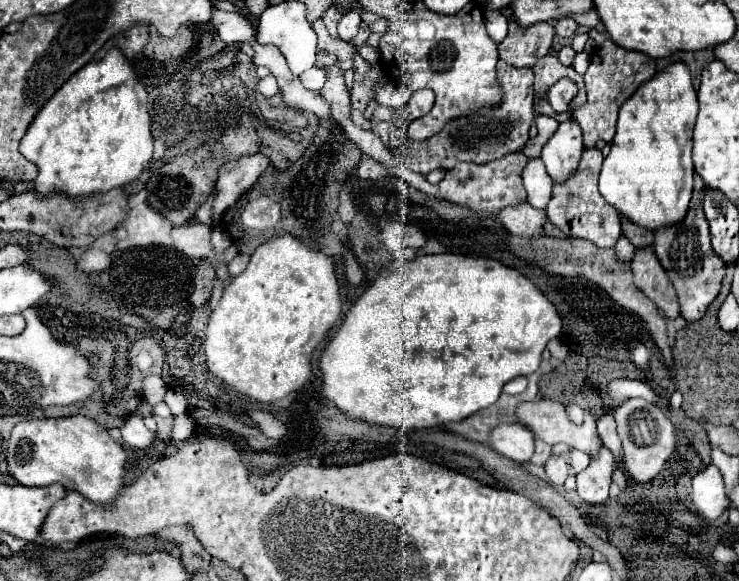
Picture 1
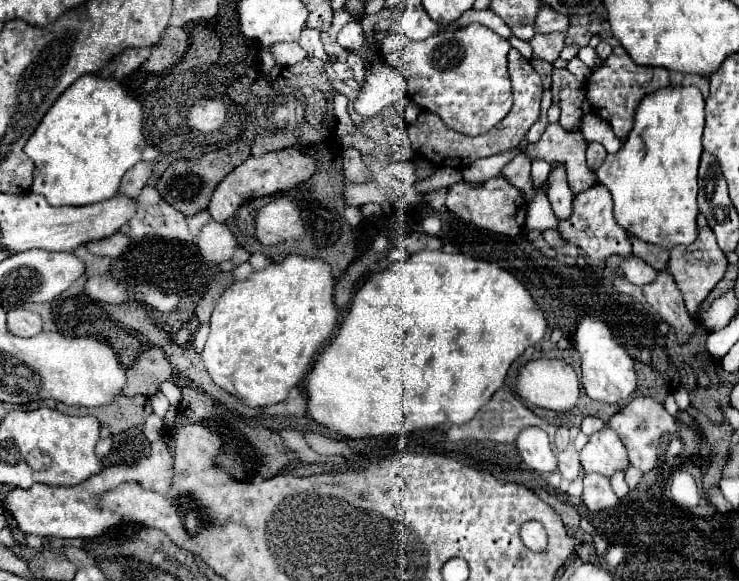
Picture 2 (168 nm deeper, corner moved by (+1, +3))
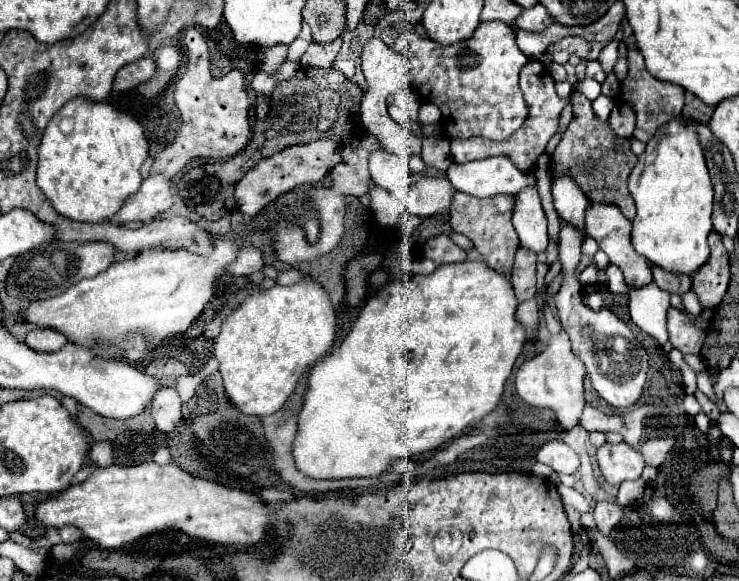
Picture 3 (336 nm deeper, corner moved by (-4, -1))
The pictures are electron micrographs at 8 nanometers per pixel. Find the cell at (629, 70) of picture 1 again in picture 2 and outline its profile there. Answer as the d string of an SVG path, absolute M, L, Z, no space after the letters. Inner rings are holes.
M615 46L611 56L591 72L591 76L585 82L585 96L591 104L591 112L607 120L615 132L617 138L627 138L631 124L633 124L633 114L635 108L641 100L641 96L669 86L669 72L665 68L657 66L641 66L631 60L627 50L623 46Z

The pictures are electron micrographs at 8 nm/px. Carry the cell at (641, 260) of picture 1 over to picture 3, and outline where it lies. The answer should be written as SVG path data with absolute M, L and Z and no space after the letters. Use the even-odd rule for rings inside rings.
M676 308L668 310L668 332L670 342L682 354L700 354L706 332L688 320L688 316Z

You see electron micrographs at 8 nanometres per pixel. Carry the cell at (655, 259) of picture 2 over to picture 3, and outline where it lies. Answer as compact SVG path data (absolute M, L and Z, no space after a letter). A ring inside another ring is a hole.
M652 266L652 274L654 274L654 282L662 290L668 290L668 292L674 292L674 294L686 294L686 292L692 290L692 278L690 276L676 276L676 274L664 272L658 266Z

